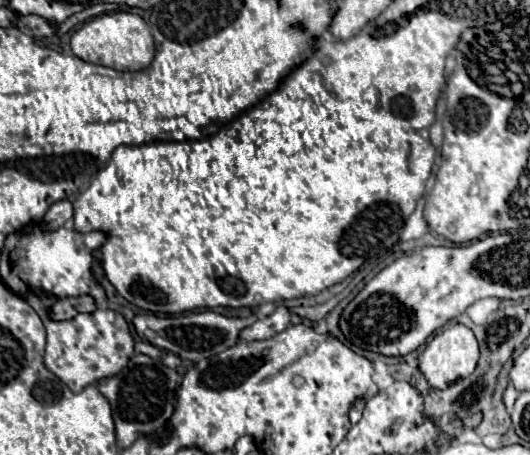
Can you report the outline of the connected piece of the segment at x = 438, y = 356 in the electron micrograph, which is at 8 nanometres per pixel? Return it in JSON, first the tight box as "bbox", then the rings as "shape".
{"bbox":[418,324,480,390],"shape":[[[452,324],[452,326],[444,328],[442,332],[438,332],[426,344],[424,352],[418,356],[418,368],[432,388],[446,390],[458,378],[466,378],[474,372],[476,362],[478,362],[478,354],[480,354],[478,342],[476,342],[476,336],[472,334],[472,330],[466,328],[464,324]]]}

